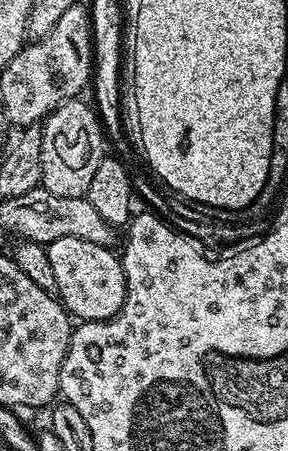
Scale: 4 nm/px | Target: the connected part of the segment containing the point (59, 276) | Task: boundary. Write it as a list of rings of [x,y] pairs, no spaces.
[[[60,237],[60,241],[52,241],[46,247],[48,261],[52,261],[52,269],[56,272],[57,298],[71,316],[78,321],[97,321],[113,319],[126,300],[126,274],[122,268],[121,258],[113,255],[110,247],[92,245],[92,241],[80,241],[80,237]]]

